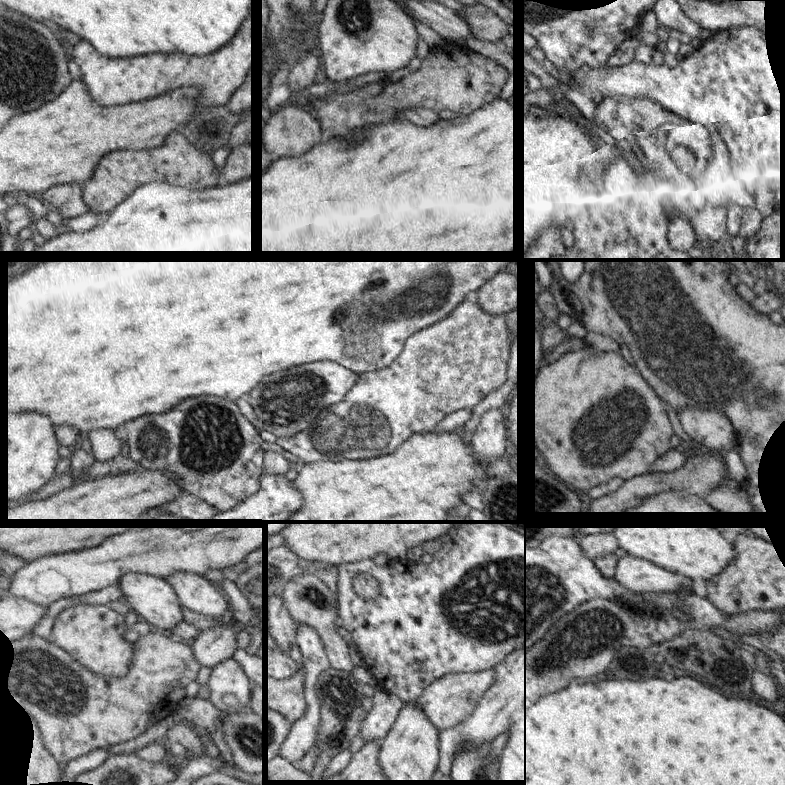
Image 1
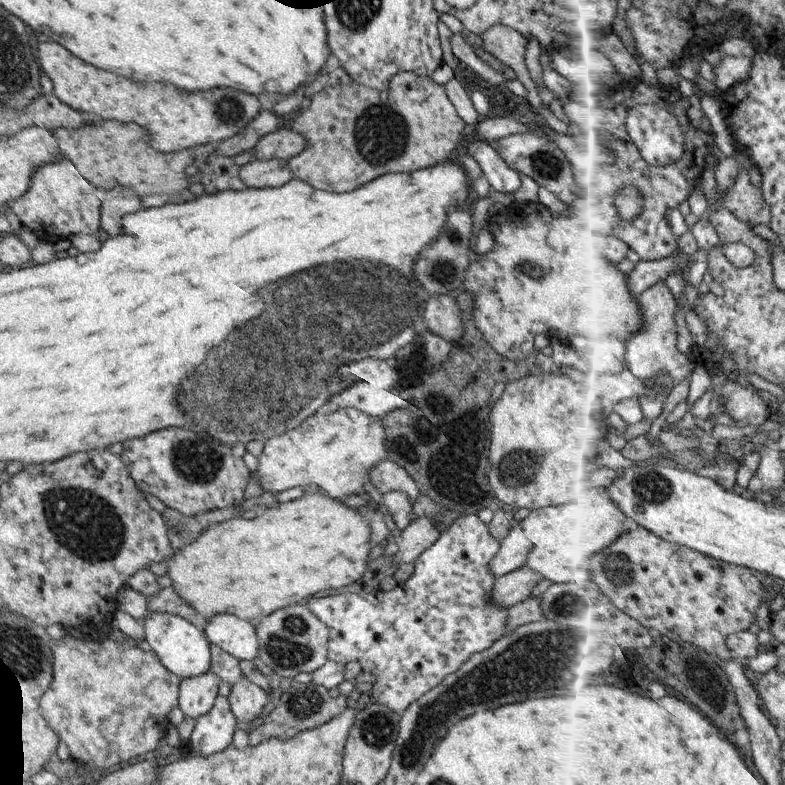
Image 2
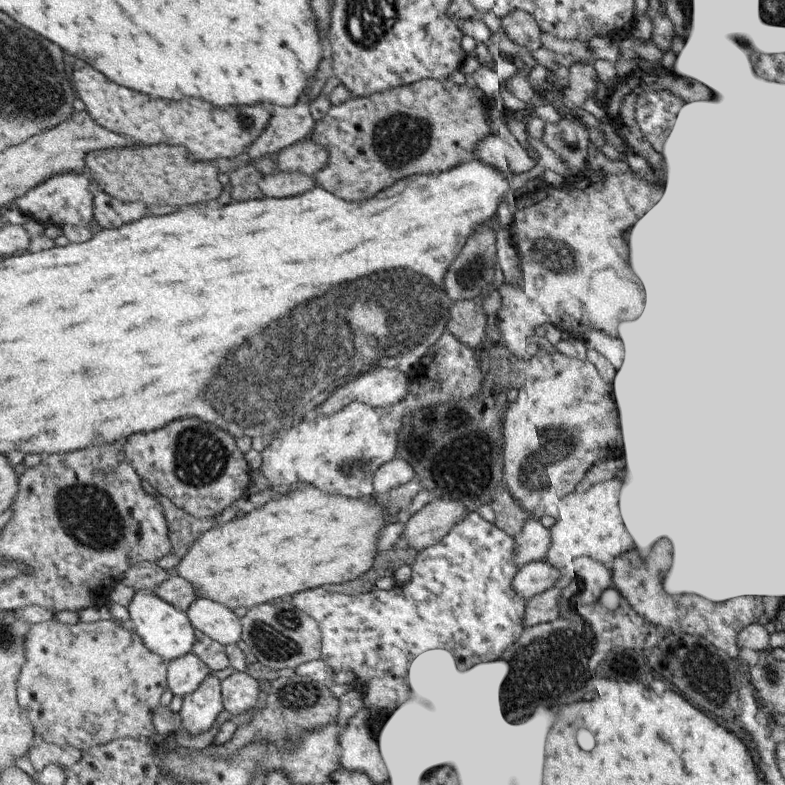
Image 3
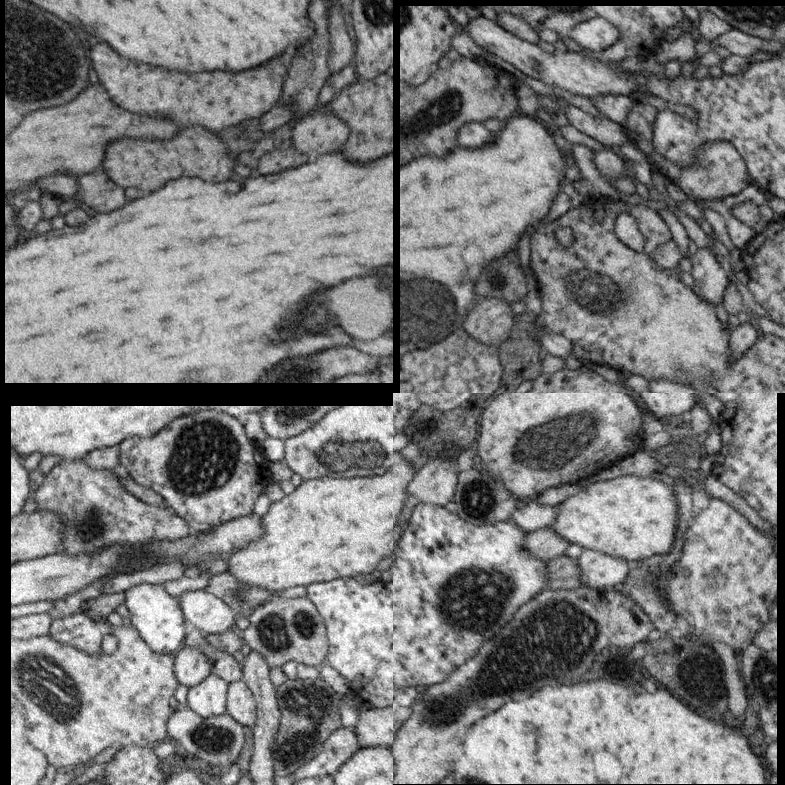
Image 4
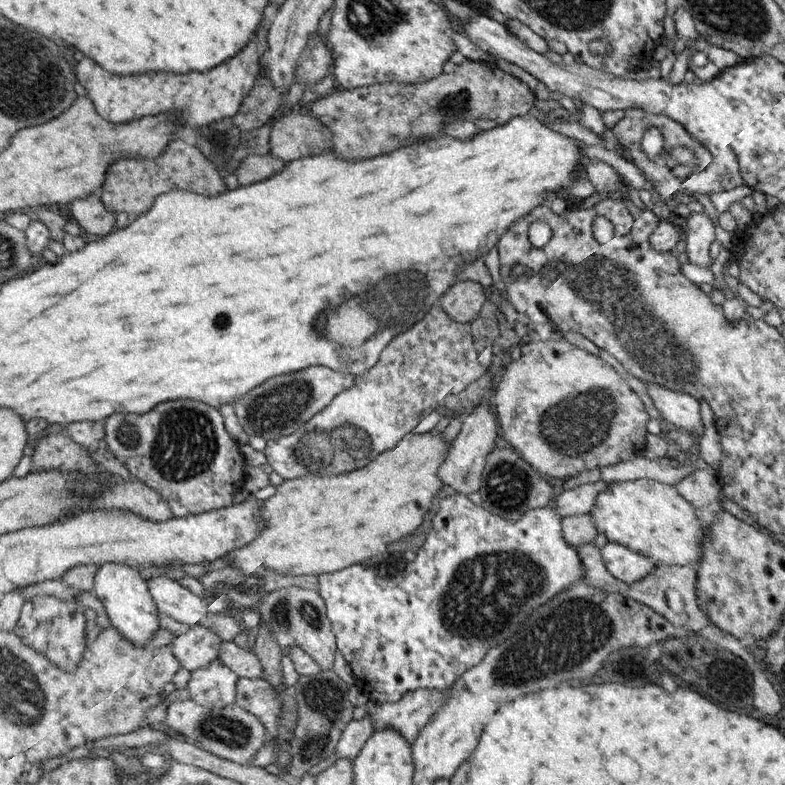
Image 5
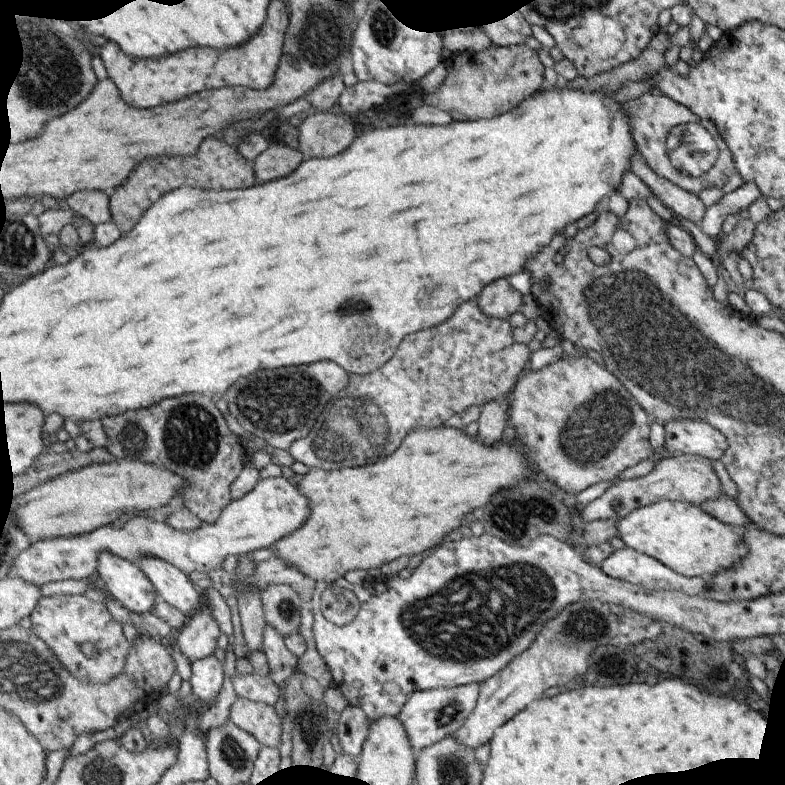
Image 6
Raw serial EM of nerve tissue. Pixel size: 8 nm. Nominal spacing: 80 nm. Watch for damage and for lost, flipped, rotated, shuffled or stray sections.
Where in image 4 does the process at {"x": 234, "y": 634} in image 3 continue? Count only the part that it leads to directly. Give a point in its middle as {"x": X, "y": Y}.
{"x": 203, "y": 611}

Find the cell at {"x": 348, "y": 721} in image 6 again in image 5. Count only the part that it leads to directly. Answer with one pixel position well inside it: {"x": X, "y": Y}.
{"x": 357, "y": 734}

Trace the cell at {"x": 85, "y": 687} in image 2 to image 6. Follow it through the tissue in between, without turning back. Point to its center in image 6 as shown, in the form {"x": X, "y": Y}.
{"x": 11, "y": 667}

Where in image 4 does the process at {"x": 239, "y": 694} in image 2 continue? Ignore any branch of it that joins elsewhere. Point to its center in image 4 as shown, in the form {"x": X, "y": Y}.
{"x": 241, "y": 705}

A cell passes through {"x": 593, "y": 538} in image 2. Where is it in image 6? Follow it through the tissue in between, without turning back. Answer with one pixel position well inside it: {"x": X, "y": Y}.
{"x": 679, "y": 536}

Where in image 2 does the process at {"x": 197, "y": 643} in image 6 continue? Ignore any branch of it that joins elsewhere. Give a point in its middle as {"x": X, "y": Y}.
{"x": 198, "y": 696}

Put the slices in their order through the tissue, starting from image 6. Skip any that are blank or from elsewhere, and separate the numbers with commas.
6, 1, 5, 4, 3, 2

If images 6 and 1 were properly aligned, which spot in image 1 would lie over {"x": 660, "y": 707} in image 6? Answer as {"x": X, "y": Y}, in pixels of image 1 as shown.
{"x": 679, "y": 700}

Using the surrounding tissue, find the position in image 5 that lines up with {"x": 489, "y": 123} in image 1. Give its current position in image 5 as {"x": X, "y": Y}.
{"x": 518, "y": 133}

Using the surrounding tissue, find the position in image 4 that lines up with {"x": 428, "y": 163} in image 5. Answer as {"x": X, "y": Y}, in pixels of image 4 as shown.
{"x": 440, "y": 169}

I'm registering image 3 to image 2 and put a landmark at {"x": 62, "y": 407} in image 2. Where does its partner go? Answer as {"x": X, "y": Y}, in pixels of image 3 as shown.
{"x": 65, "y": 397}

